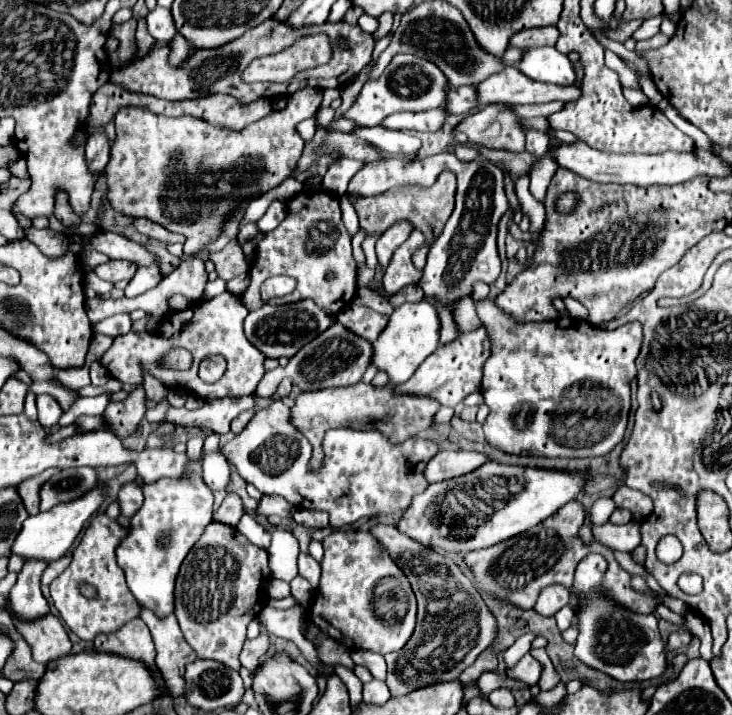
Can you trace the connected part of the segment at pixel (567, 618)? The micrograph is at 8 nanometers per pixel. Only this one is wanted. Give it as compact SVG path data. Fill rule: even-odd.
M565 605L561 611L557 611L555 614L557 627L559 627L561 631L565 631L565 629L573 623L573 617L575 617L575 615L573 615L573 609L571 609L569 605Z

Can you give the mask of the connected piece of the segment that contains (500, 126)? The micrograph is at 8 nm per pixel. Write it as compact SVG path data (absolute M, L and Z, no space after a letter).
M487 105L467 115L453 133L467 133L469 143L477 147L505 149L511 153L525 151L525 135L519 127L519 117L505 105Z

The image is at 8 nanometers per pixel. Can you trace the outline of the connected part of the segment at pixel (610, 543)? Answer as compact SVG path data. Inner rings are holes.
M631 521L627 525L605 523L601 527L593 527L593 533L599 543L603 543L615 551L629 551L631 553L641 543L639 523L635 523L635 521Z

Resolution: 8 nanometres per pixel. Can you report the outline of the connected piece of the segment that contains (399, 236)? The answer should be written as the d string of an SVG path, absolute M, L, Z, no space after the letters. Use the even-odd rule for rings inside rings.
M395 223L393 227L389 227L377 241L377 259L379 259L379 267L385 273L385 267L389 265L389 259L393 257L393 251L397 251L397 247L411 235L413 227L411 223Z

